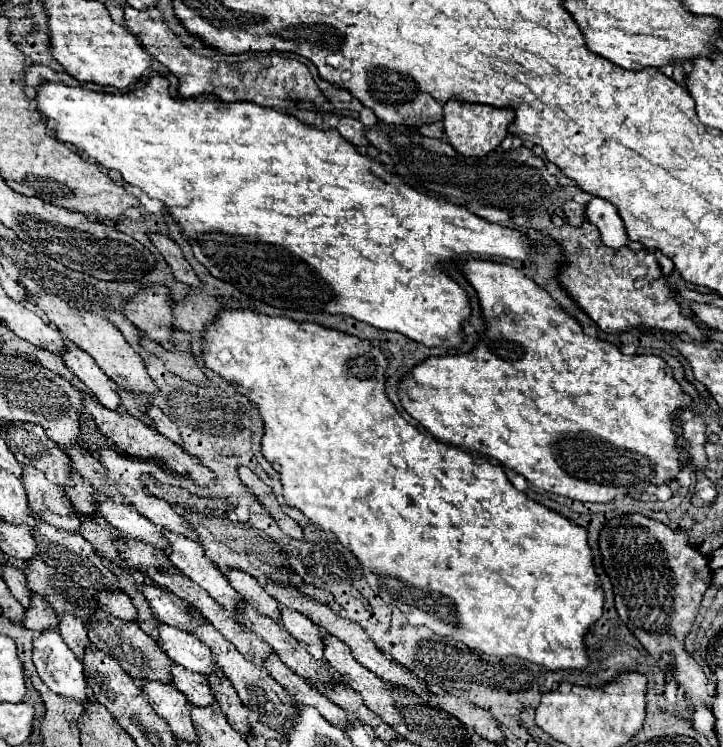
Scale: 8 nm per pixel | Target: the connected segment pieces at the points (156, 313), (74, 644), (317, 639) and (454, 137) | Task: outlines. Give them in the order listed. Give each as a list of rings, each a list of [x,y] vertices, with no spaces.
[[[153,286],[141,290],[133,300],[125,306],[125,316],[143,330],[151,340],[159,342],[163,348],[171,350],[173,346],[173,330],[171,328],[171,292],[165,286]]]
[[[63,616],[59,620],[59,634],[63,636],[65,644],[75,652],[75,656],[79,660],[83,660],[85,656],[85,648],[91,648],[91,640],[87,636],[87,630],[83,626],[83,622],[75,616]]]
[[[289,608],[281,610],[281,620],[287,632],[293,634],[299,642],[303,642],[307,650],[313,654],[313,658],[323,658],[323,628],[307,620],[307,616],[291,612]]]
[[[449,100],[445,104],[443,122],[445,122],[445,136],[447,142],[459,150],[463,156],[485,156],[487,152],[495,150],[503,138],[509,134],[509,124],[513,122],[515,112],[511,108],[495,108],[483,104],[465,104],[461,100]]]

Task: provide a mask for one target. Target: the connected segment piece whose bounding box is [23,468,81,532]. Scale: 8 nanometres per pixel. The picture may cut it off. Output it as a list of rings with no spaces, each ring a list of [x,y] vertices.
[[[23,468],[23,486],[29,496],[29,506],[31,510],[45,520],[47,524],[67,530],[67,532],[77,532],[81,526],[81,520],[71,504],[71,500],[65,496],[63,488],[51,484],[43,472],[35,468]]]

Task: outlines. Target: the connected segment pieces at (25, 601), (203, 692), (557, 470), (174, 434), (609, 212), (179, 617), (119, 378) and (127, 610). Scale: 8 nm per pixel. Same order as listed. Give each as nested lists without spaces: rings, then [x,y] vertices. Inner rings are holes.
[[[3,566],[1,568],[1,576],[7,582],[11,594],[21,602],[21,606],[29,608],[33,592],[27,588],[27,576],[25,576],[25,572],[21,568],[17,568],[17,566]]]
[[[179,664],[173,666],[171,676],[173,676],[175,688],[179,688],[187,696],[187,700],[191,704],[203,706],[203,708],[209,708],[209,706],[211,708],[217,708],[215,694],[211,692],[211,688],[207,688],[207,676],[197,674],[197,672],[191,672],[191,670],[185,670]]]
[[[471,258],[461,266],[461,272],[465,274],[465,278],[471,282],[471,286],[479,294],[483,316],[487,322],[487,334],[483,336],[483,340],[477,344],[477,348],[473,352],[459,354],[459,356],[427,358],[425,362],[415,366],[405,376],[405,380],[399,386],[399,398],[401,398],[403,408],[409,412],[409,416],[413,416],[421,426],[425,426],[437,440],[443,440],[443,442],[453,444],[463,450],[475,450],[477,454],[493,458],[501,466],[525,476],[533,486],[537,486],[541,490],[549,490],[549,492],[569,496],[575,500],[583,500],[583,502],[605,504],[605,502],[615,500],[617,496],[641,494],[651,484],[661,486],[661,484],[669,484],[671,480],[677,478],[679,470],[683,468],[683,460],[681,460],[683,448],[677,444],[679,434],[675,432],[675,416],[681,408],[691,404],[691,398],[681,390],[679,382],[673,378],[673,368],[669,368],[669,364],[663,362],[663,358],[659,358],[659,356],[625,356],[617,346],[583,334],[583,328],[579,326],[579,322],[573,316],[569,316],[567,312],[563,312],[559,308],[557,300],[551,300],[551,296],[547,296],[547,292],[543,292],[543,288],[539,288],[531,278],[523,276],[513,266]]]
[[[151,406],[149,408],[149,416],[151,416],[151,420],[153,420],[153,426],[157,428],[157,432],[161,432],[163,436],[167,436],[169,440],[173,440],[175,444],[179,444],[179,446],[183,446],[183,440],[181,440],[181,432],[179,432],[179,428],[175,426],[175,422],[173,420],[169,420],[157,406]]]
[[[591,198],[591,202],[585,208],[587,212],[587,220],[591,220],[591,224],[595,224],[601,232],[601,240],[605,246],[609,248],[623,248],[627,246],[629,238],[625,234],[625,226],[623,220],[617,216],[617,208],[613,208],[607,200],[603,198]]]
[[[139,586],[139,590],[145,594],[153,614],[163,624],[171,624],[183,632],[191,632],[191,610],[183,604],[183,600],[153,586]]]
[[[23,280],[29,300],[35,302],[37,306],[41,306],[41,310],[49,316],[49,320],[61,330],[61,334],[73,342],[77,348],[87,350],[93,360],[99,364],[99,368],[125,392],[137,392],[137,394],[159,394],[159,388],[155,388],[155,382],[151,380],[151,376],[147,374],[147,368],[143,364],[143,358],[123,340],[123,334],[109,322],[103,320],[97,314],[91,312],[81,312],[71,308],[65,300],[61,300],[59,296],[53,296],[49,292],[45,292],[43,288],[39,288],[33,280]]]
[[[99,592],[97,600],[101,604],[101,608],[105,608],[107,612],[111,612],[111,616],[119,616],[121,620],[127,622],[135,622],[137,620],[137,608],[133,606],[131,598],[123,592]]]

